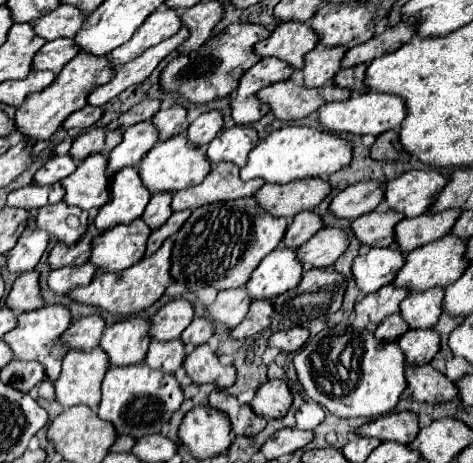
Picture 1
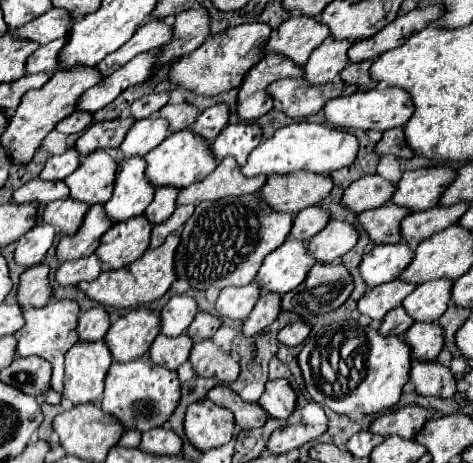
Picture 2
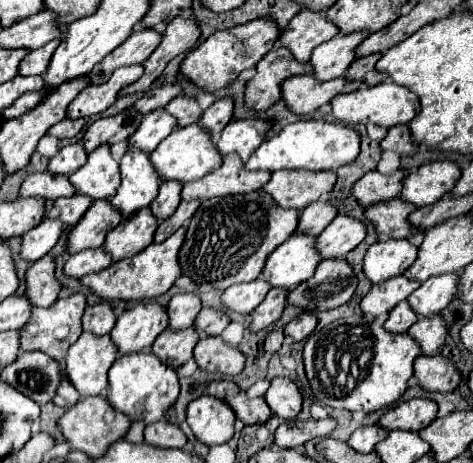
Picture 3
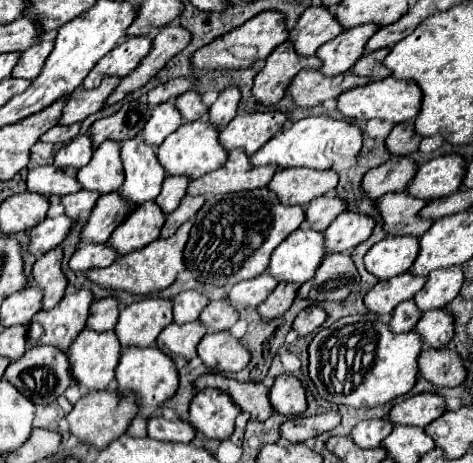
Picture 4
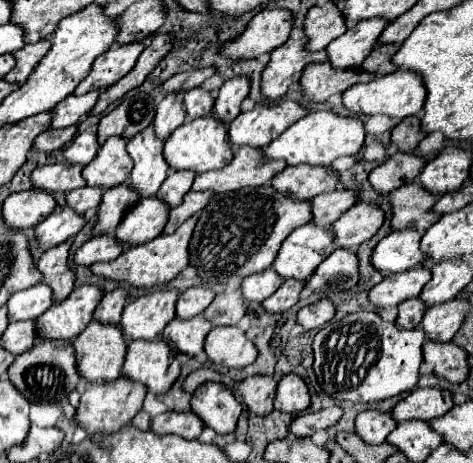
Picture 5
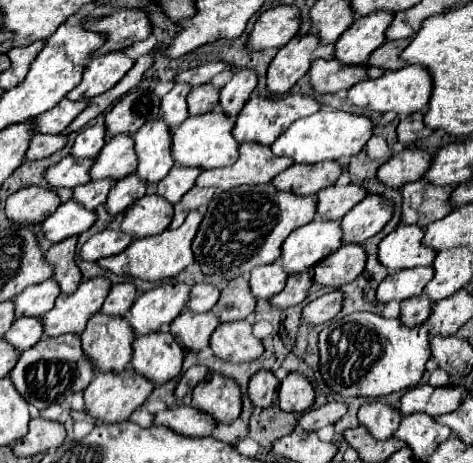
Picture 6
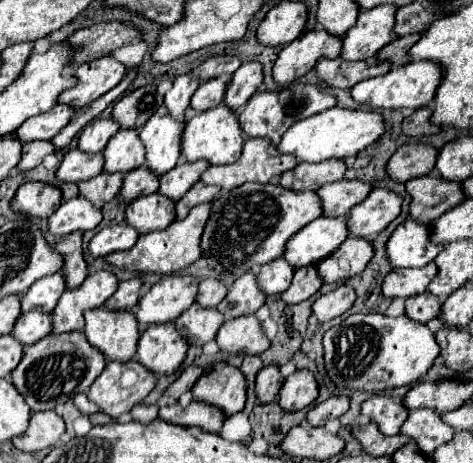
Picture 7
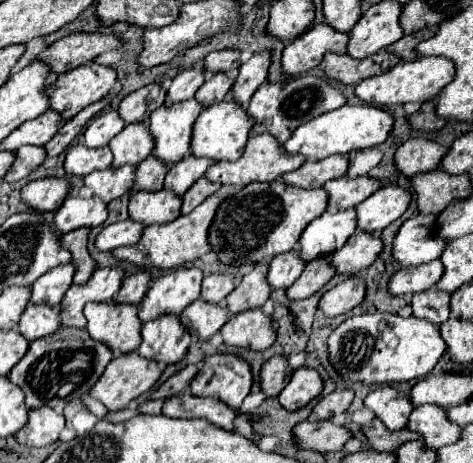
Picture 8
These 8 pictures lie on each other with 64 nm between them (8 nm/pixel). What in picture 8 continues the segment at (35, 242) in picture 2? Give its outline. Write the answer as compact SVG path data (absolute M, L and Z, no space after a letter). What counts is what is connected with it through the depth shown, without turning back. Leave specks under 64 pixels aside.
M68 196L62 206L54 212L54 228L60 234L72 232L76 228L94 228L100 226L108 216L106 204L96 198L96 196L88 196L88 198L80 198L80 196Z

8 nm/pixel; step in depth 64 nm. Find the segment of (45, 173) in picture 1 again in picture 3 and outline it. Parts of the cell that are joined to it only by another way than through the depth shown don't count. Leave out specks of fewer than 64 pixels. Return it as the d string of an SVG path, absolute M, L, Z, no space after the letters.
M80 142L64 146L54 158L50 158L46 172L52 176L68 176L72 172L76 172L80 166L84 166L84 160L88 158L88 154L84 152L84 146Z

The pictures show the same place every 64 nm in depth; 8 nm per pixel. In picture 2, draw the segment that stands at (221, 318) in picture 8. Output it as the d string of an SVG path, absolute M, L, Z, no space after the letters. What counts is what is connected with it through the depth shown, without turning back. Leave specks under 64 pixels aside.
M158 334L148 350L148 358L154 364L160 364L168 370L176 370L180 364L184 364L188 360L192 344L194 342L188 340L186 334L176 336L176 338L168 338L168 336Z

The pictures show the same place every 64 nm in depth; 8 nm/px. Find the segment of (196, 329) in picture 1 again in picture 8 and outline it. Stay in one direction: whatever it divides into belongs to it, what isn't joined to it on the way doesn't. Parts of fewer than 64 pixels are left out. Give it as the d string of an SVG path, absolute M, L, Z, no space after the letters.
M268 262L256 264L254 270L248 272L240 280L240 284L226 296L224 306L228 308L230 316L264 306L264 302L270 298L270 286L266 282L266 270L268 270Z

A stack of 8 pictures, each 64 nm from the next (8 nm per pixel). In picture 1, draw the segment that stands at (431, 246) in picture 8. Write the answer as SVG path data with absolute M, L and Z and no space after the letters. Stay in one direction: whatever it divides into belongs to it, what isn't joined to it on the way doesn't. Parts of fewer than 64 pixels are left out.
M370 248L356 256L352 276L362 296L368 296L382 286L390 284L398 270L404 266L404 256L398 248Z

